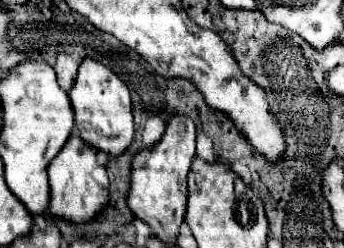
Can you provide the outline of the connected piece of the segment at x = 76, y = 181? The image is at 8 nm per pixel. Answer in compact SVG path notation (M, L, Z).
M71 136L69 144L53 158L53 164L49 166L49 184L53 188L49 204L53 220L61 218L69 224L87 224L109 204L107 172L97 162L97 150L87 146L79 136Z

